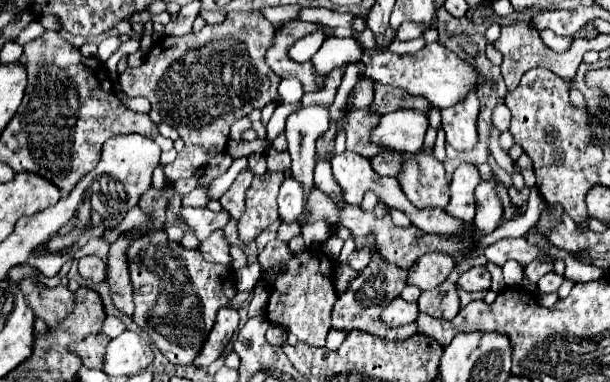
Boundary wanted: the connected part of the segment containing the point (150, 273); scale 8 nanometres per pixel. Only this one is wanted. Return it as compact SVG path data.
M155 230L137 238L129 250L135 312L133 320L151 334L161 354L173 364L191 364L209 332L215 314L235 296L235 274L223 266L205 262L199 250L187 250L169 242L165 230Z

